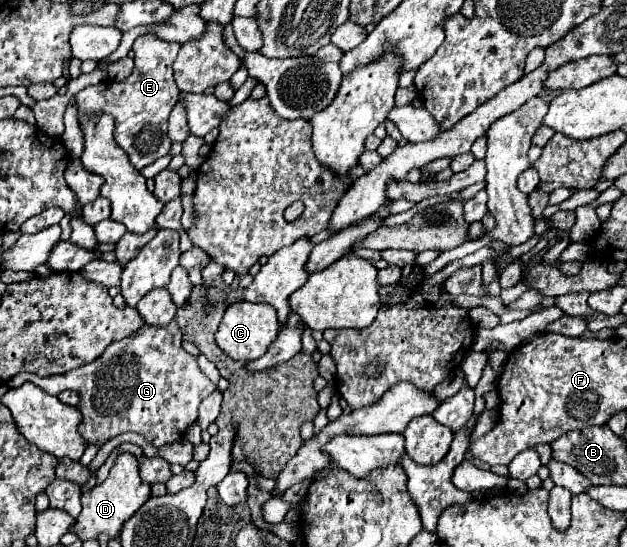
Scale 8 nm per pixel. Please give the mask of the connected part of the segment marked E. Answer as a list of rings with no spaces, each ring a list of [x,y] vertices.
[[[152,33],[140,35],[132,45],[136,65],[126,81],[102,81],[98,85],[84,87],[80,93],[76,93],[78,117],[96,117],[102,113],[114,117],[114,141],[126,151],[132,165],[136,165],[138,169],[144,169],[146,165],[154,163],[170,151],[166,123],[170,111],[178,103],[178,87],[172,71],[172,63],[178,55],[178,49],[178,43],[162,41]]]

